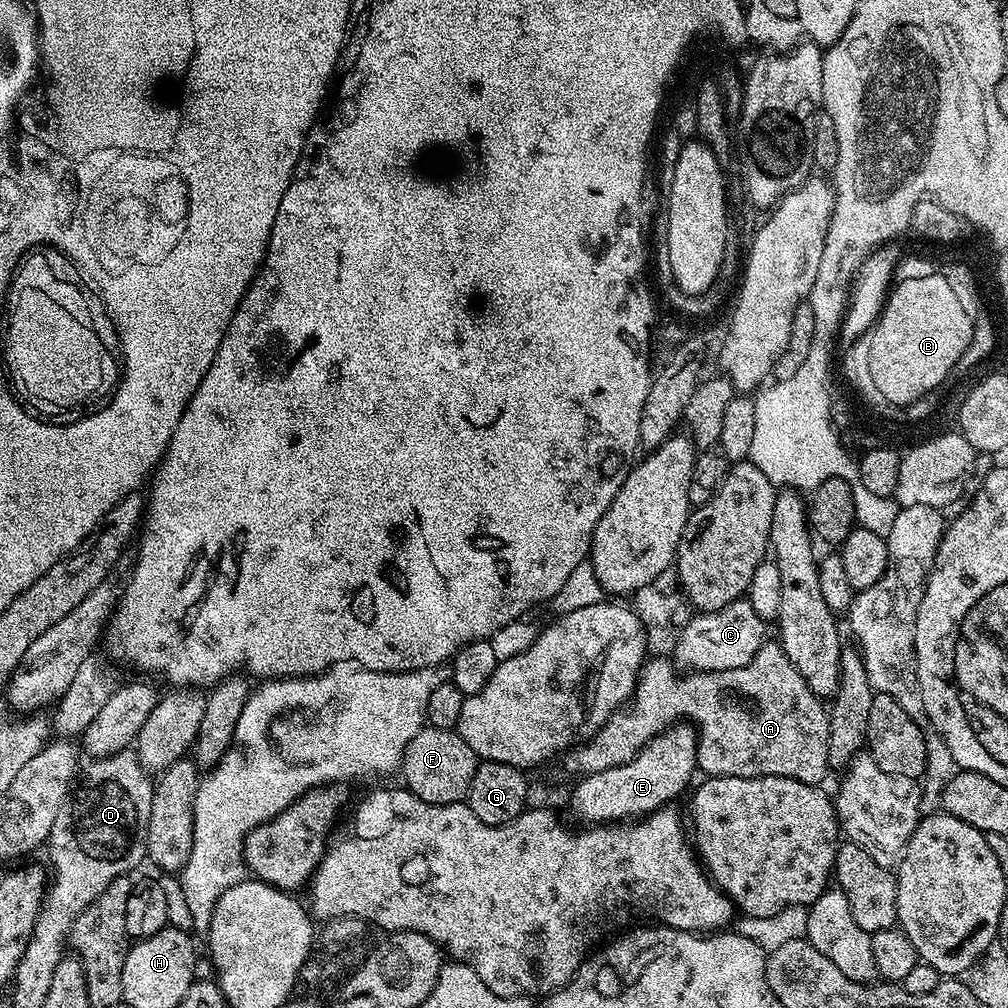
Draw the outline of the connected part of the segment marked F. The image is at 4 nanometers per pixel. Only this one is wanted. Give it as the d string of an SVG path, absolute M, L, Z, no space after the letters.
M421 728L404 751L402 761L403 783L408 791L414 793L422 802L431 804L458 804L467 797L470 782L476 773L478 757L470 746L451 728Z

